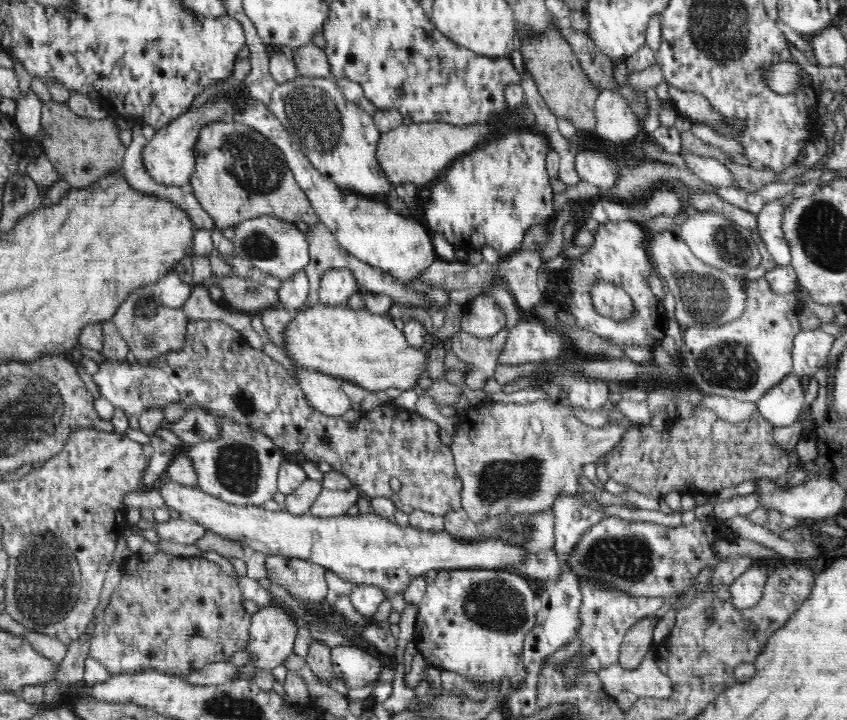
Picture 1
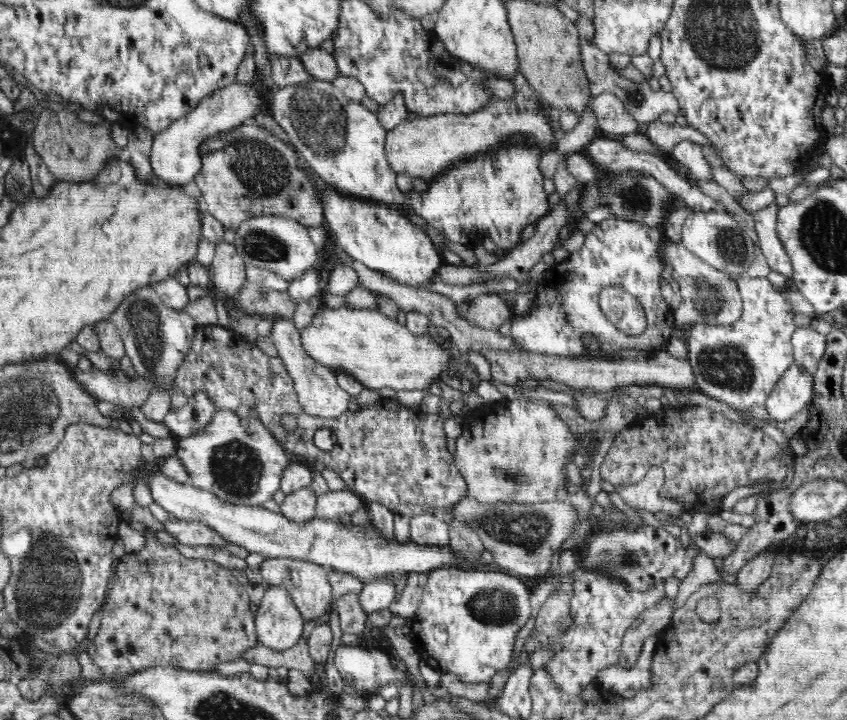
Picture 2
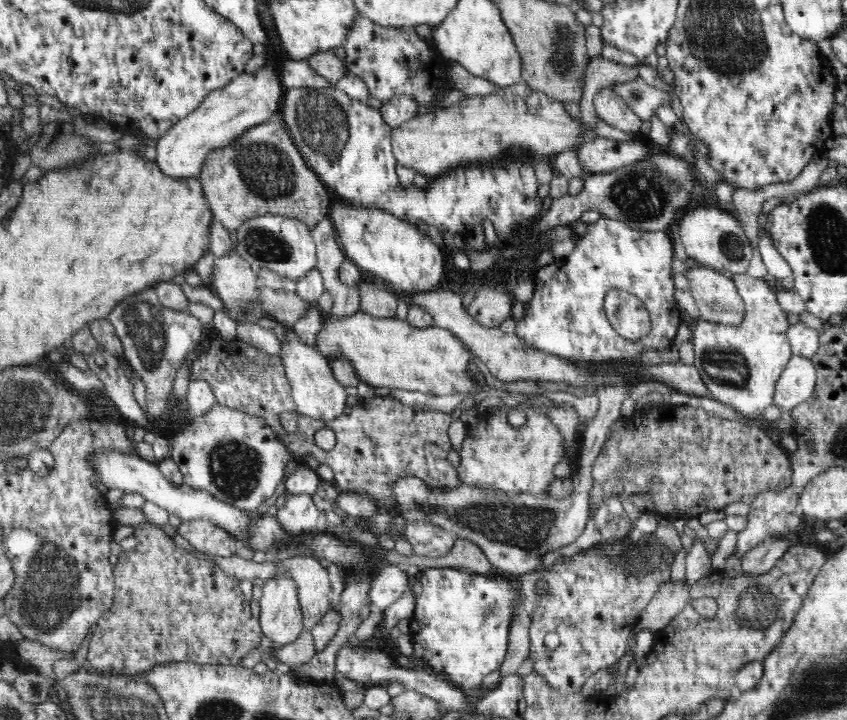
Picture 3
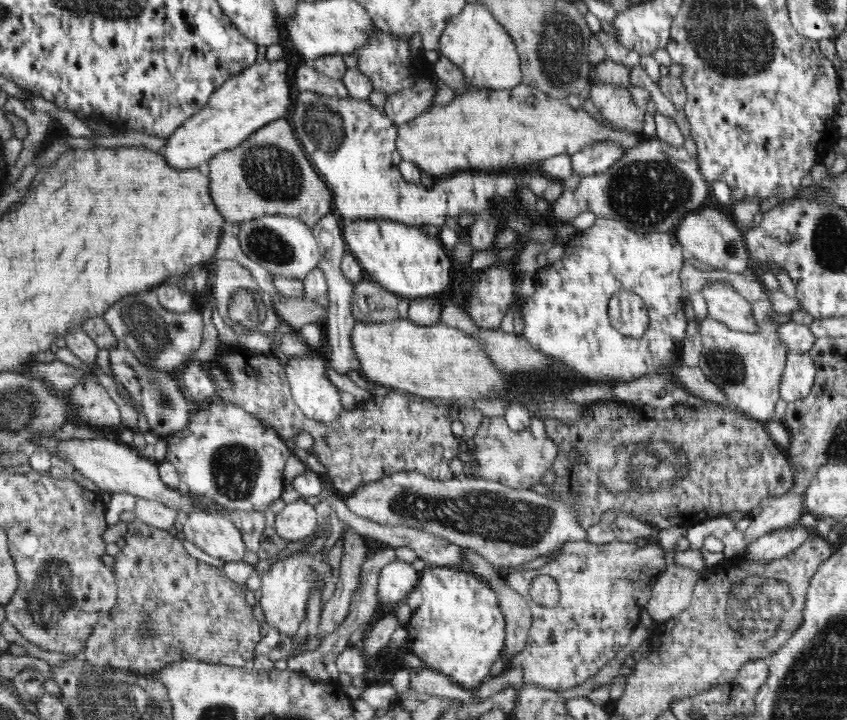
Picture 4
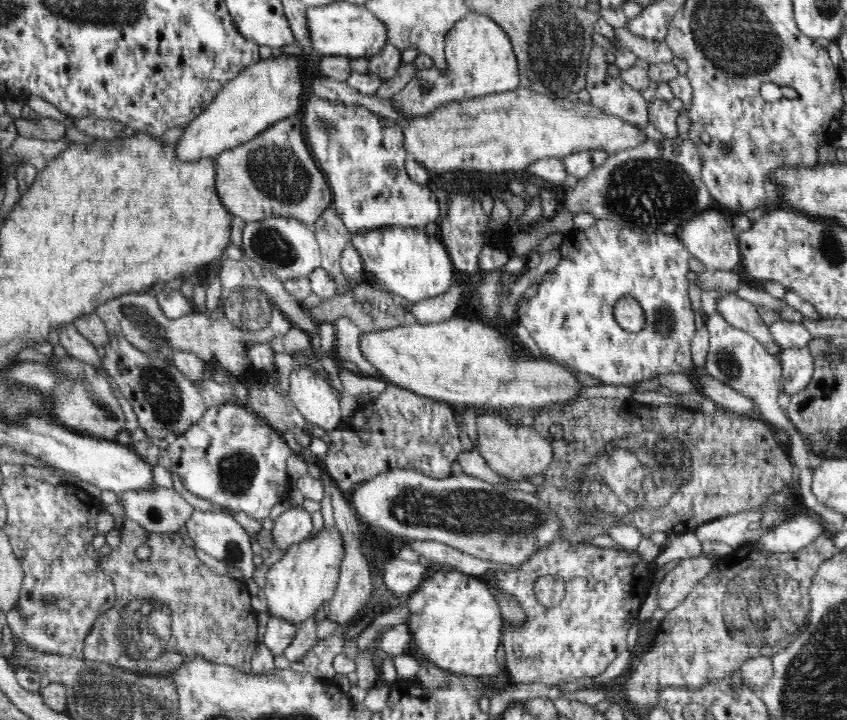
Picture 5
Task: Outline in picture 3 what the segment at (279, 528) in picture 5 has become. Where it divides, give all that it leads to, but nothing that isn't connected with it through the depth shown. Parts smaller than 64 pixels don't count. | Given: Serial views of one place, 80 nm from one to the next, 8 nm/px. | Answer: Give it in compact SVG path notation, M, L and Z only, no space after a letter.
M297 494L288 495L283 506L278 509L276 519L286 533L301 535L318 530L323 517L312 495Z

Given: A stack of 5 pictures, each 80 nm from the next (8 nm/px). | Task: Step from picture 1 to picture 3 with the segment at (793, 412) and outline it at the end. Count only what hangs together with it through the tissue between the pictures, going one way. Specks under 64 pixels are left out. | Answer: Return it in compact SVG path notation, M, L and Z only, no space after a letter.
M793 354L777 380L773 404L788 415L790 410L814 394L816 380L813 362Z

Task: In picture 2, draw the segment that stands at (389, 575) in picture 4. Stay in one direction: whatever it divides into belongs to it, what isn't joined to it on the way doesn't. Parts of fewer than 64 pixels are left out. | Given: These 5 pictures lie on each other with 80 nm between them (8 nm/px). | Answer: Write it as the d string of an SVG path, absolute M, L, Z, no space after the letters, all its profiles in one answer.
M376 578L372 582L364 583L358 595L363 611L369 615L390 606L396 594L395 582L391 578Z

